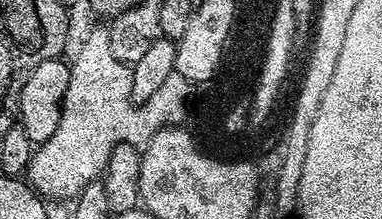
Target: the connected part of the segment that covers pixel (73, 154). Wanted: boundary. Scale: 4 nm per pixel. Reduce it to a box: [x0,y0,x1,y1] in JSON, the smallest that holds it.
[26,30,149,199]

